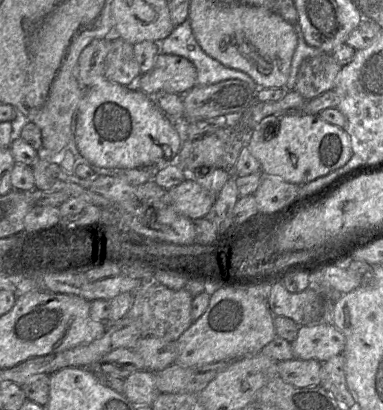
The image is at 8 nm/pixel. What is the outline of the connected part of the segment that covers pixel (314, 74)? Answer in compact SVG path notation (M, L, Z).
M331 54L306 58L300 65L294 90L306 100L333 89L341 66Z

